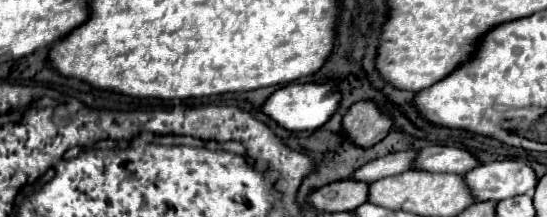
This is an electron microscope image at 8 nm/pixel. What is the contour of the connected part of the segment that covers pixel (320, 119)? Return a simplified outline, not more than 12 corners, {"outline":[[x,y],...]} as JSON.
{"outline":[[291,83],[261,111],[287,131],[315,131],[341,101],[333,85]]}

